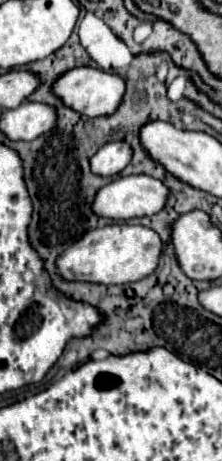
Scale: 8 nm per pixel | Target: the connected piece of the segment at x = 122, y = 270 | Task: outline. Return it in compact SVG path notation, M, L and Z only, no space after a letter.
M114 223L94 231L88 231L80 241L68 247L58 257L58 271L66 279L74 281L92 281L104 285L122 285L146 279L156 271L162 255L162 239L160 235L144 225L128 225Z

